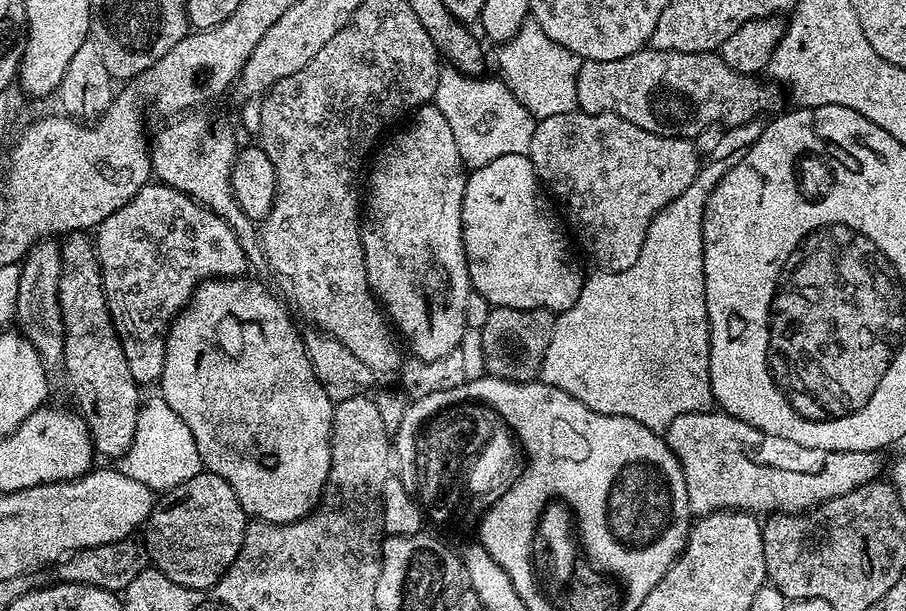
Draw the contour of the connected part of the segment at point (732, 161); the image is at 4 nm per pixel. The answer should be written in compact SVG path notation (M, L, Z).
M728 150L723 156L724 160L709 159L696 180L652 219L634 266L621 272L596 270L585 279L578 302L556 317L554 334L540 367L543 383L566 390L566 394L578 398L578 402L598 414L634 418L634 422L658 433L667 430L670 422L682 414L713 407L702 222L708 195L728 169L740 161L741 153Z

